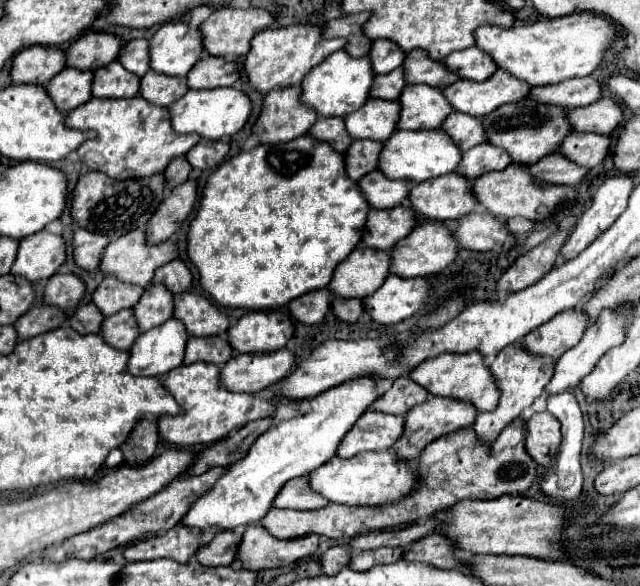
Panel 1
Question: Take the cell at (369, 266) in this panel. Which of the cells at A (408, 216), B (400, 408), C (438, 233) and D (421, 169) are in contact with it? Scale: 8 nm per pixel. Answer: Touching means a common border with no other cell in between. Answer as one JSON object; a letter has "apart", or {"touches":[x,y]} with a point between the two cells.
{"A":{"touches":[373,247]},"B":"apart","C":{"touches":[389,262]},"D":"apart"}

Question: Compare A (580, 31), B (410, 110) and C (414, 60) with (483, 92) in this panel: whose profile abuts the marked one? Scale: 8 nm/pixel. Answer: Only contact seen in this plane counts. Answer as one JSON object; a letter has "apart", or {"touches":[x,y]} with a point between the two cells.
{"A":{"touches":[514,77]},"B":{"touches":[446,99]},"C":{"touches":[451,83]}}

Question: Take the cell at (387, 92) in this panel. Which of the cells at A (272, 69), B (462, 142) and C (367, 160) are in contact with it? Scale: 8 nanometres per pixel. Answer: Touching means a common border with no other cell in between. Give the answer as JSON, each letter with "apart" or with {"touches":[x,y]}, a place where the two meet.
{"A":"apart","B":"apart","C":"apart"}

